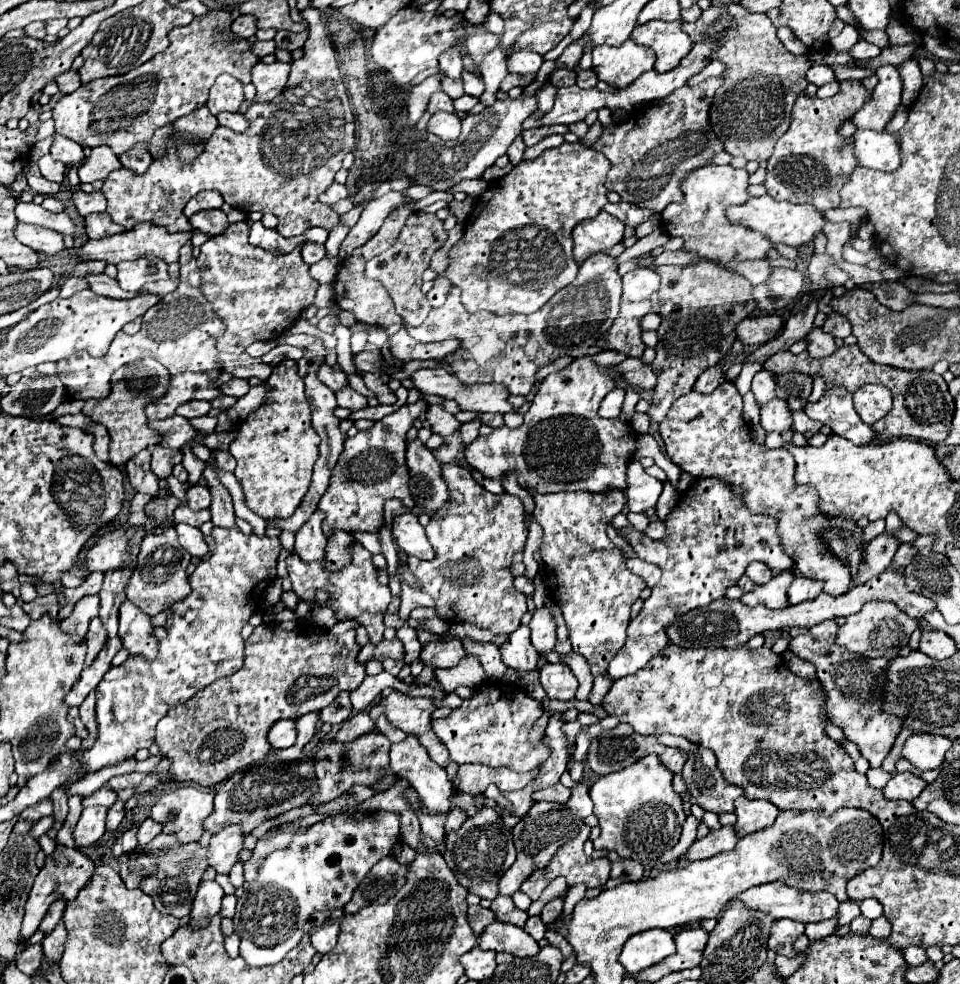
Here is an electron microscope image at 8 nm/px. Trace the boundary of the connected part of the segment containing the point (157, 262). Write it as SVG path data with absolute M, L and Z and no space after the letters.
M139 258L131 262L119 262L117 270L117 282L127 292L137 292L147 282L169 278L167 264L161 258Z

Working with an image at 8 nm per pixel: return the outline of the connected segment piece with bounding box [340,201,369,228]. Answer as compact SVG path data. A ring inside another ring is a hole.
M365 201L358 207L353 207L348 213L340 217L340 223L342 223L345 226L348 226L349 228L353 227L357 223L361 212L368 204L368 202L369 201Z

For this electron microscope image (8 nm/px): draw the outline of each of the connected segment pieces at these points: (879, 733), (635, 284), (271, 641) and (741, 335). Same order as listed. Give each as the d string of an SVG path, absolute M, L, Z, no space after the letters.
M825 620L809 628L805 634L791 638L789 650L801 660L815 664L819 682L823 682L823 688L827 692L827 714L831 722L839 726L851 742L857 744L861 756L869 760L871 768L879 768L903 728L903 720L883 710L883 690L887 686L889 660L887 658L871 660L859 654L851 654L849 650L843 650L835 642L837 630L839 626L835 620Z
M639 268L623 276L623 300L647 300L659 290L659 276L653 268Z
M271 624L257 626L245 642L245 664L239 672L215 680L211 686L195 694L195 698L189 698L159 720L155 742L159 744L163 756L173 758L173 764L169 768L171 780L177 784L195 782L209 788L227 780L237 770L243 770L257 760L263 760L271 750L271 746L267 744L267 730L277 720L295 720L311 710L323 710L337 698L339 692L351 692L363 682L365 666L355 662L357 652L359 646L355 642L355 630L349 630L341 636L325 632L319 634L317 642L311 642L311 638L301 628L285 632L279 626L273 626L271 630Z
M761 316L761 318L745 318L737 326L737 338L749 346L761 346L773 340L783 328L781 316Z

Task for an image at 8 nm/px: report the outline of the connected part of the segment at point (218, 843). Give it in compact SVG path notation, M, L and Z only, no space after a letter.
M227 826L211 838L209 844L209 866L213 866L221 874L229 874L233 864L237 862L239 852L243 850L243 830L241 826Z

